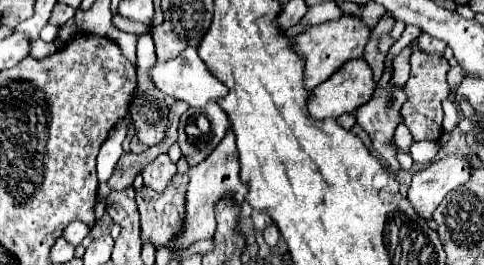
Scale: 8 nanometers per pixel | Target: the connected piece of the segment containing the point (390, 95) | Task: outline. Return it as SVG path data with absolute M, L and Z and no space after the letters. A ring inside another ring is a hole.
M393 79L383 87L383 91L375 93L369 103L357 109L357 123L367 131L371 137L373 149L389 163L391 171L397 171L395 147L391 147L391 139L395 127L401 123L401 107L407 101L403 87L395 87Z

